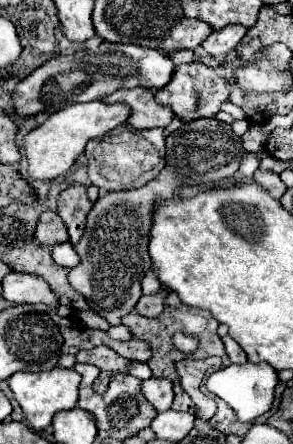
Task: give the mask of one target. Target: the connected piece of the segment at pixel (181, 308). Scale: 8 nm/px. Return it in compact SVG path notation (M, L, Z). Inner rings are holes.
M171 292L167 298L165 298L165 310L157 316L157 318L146 318L138 314L127 314L123 317L122 323L131 328L131 331L137 338L149 342L153 354L147 362L147 366L153 370L153 376L161 376L161 378L167 378L173 382L173 390L175 390L175 400L173 400L173 410L181 410L181 412L187 412L191 410L191 398L185 394L185 390L179 386L179 380L177 380L177 372L175 372L175 362L177 360L183 360L185 354L177 352L171 344L171 336L175 332L183 332L187 336L193 336L197 338L199 342L199 354L193 354L191 358L209 358L209 356L221 356L223 358L223 366L229 366L229 356L225 354L225 348L223 348L223 340L219 338L217 334L217 328L219 328L219 322L213 320L211 316L207 316L203 310L199 308L189 308L185 306L179 296L175 292Z

